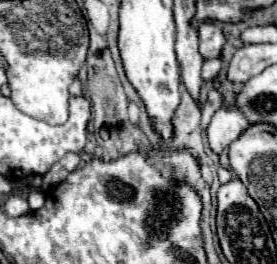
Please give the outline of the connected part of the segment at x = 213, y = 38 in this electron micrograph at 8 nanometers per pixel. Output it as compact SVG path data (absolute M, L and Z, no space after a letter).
M201 22L197 26L199 32L199 54L209 60L209 58L217 58L225 46L225 38L219 26L215 26L213 22Z

